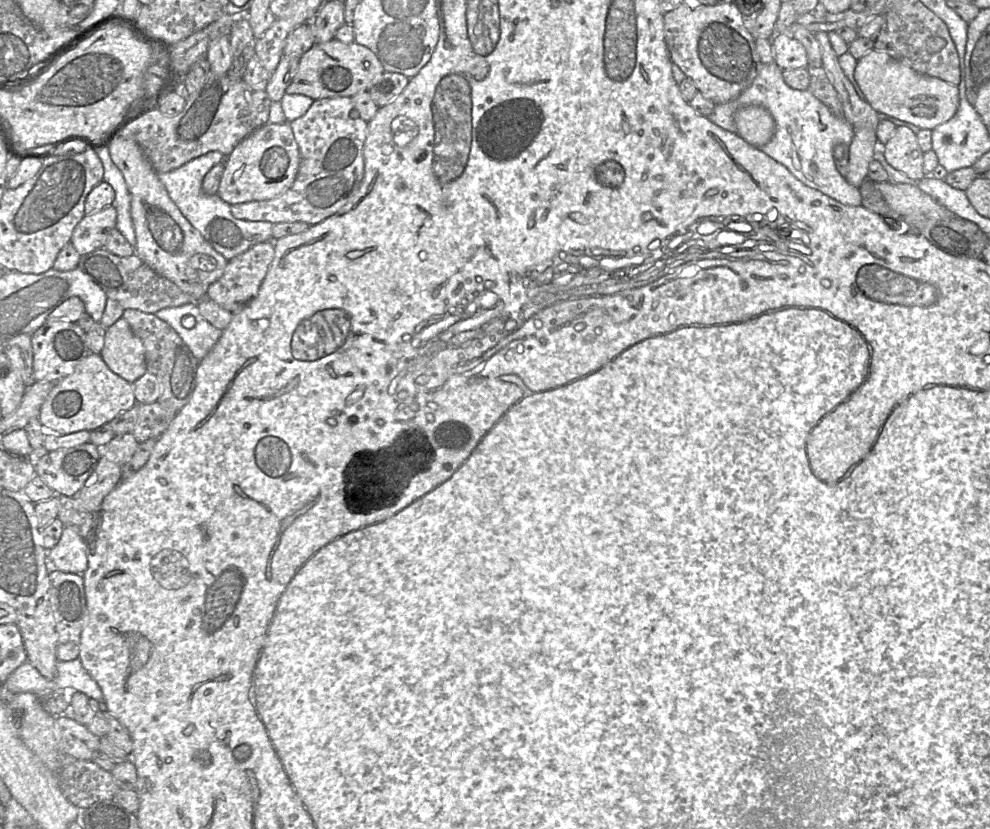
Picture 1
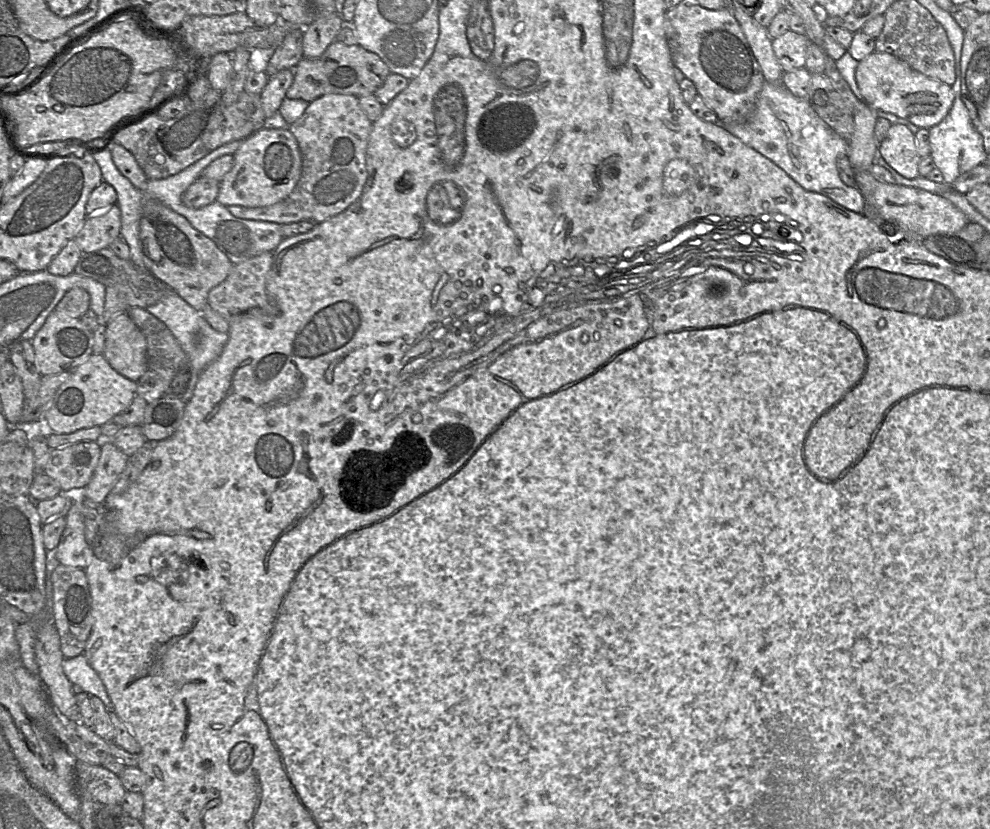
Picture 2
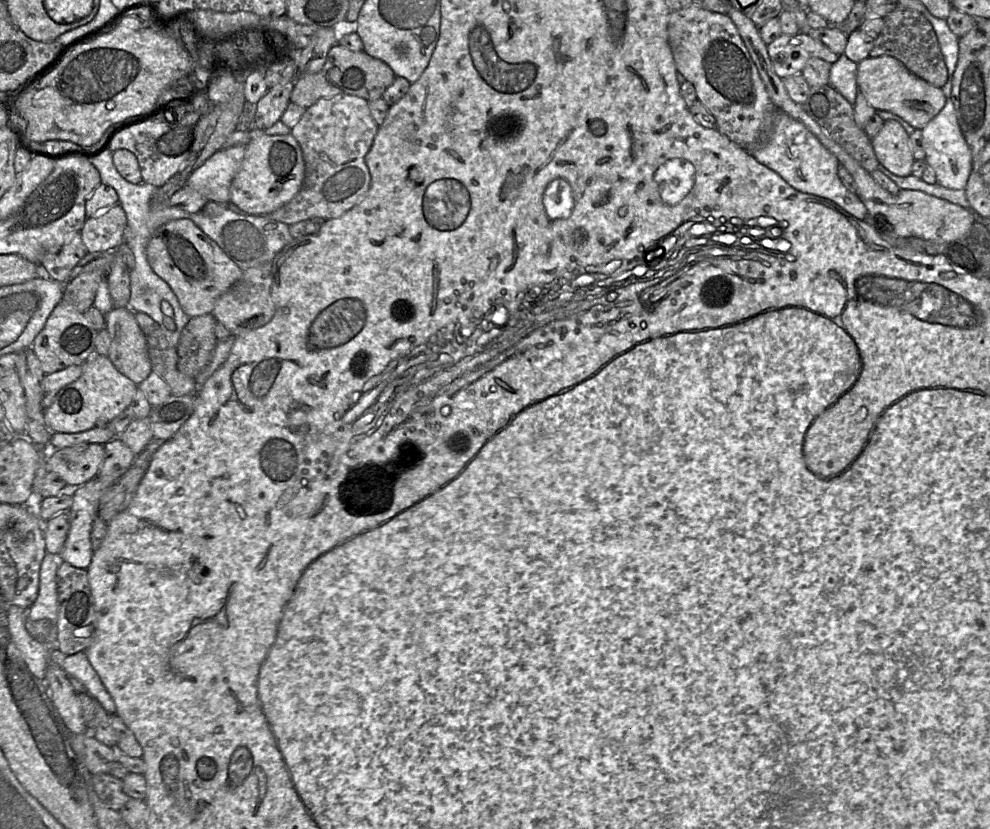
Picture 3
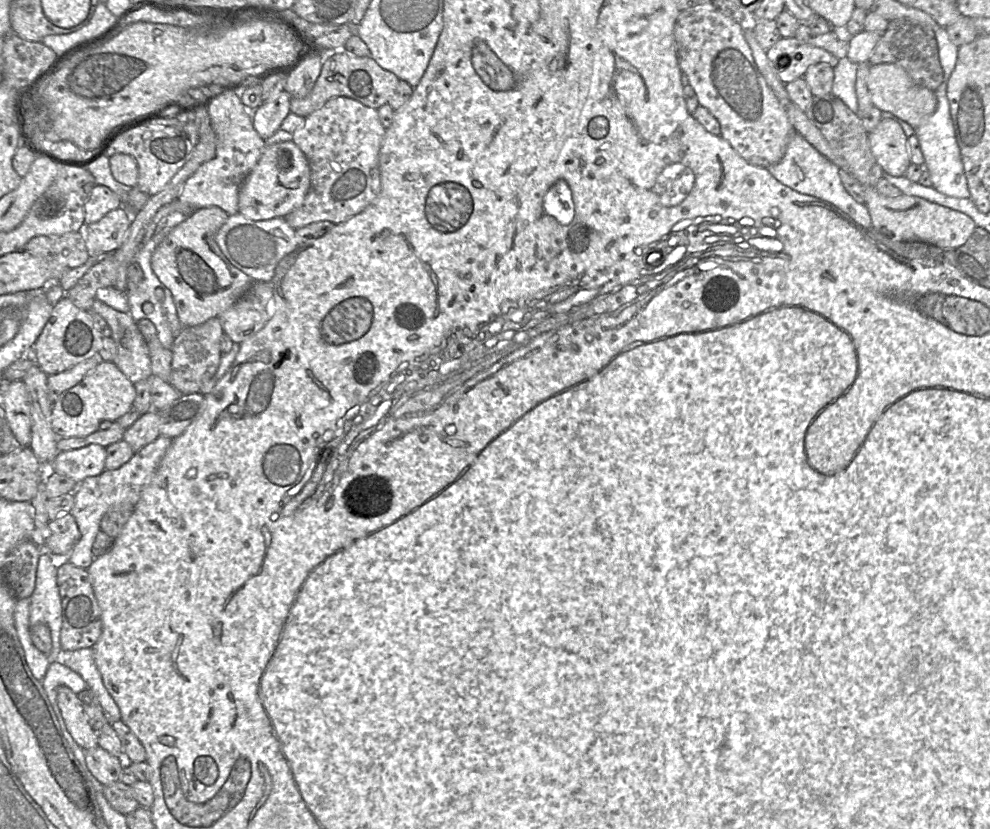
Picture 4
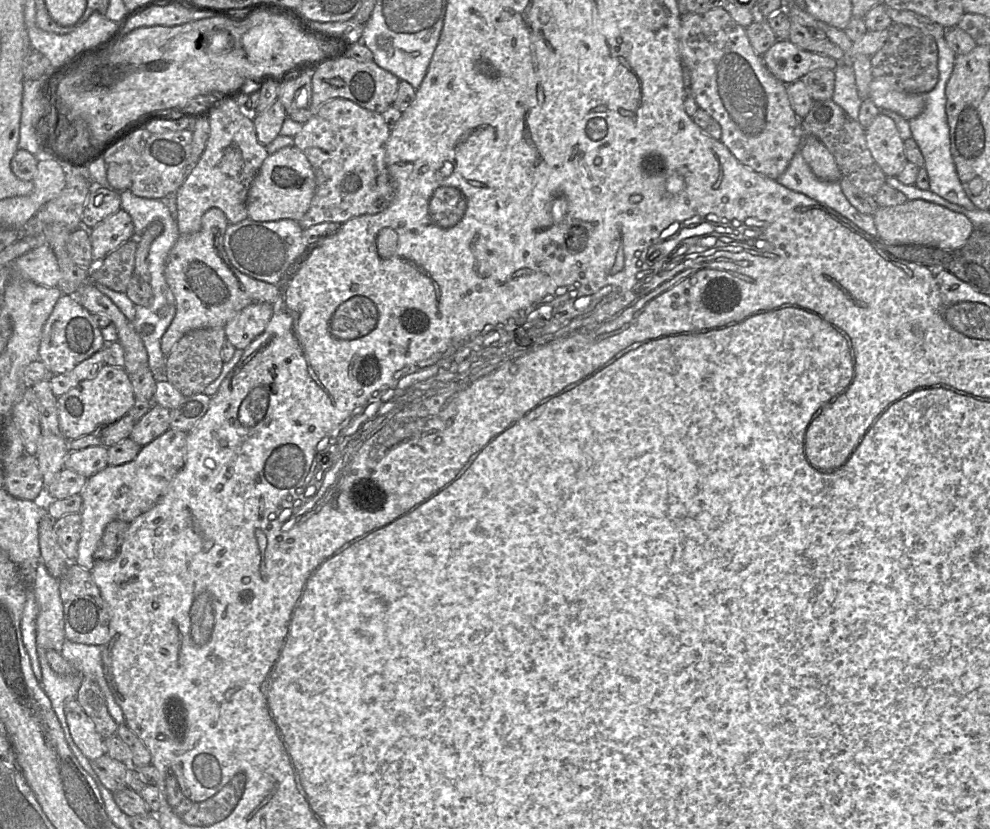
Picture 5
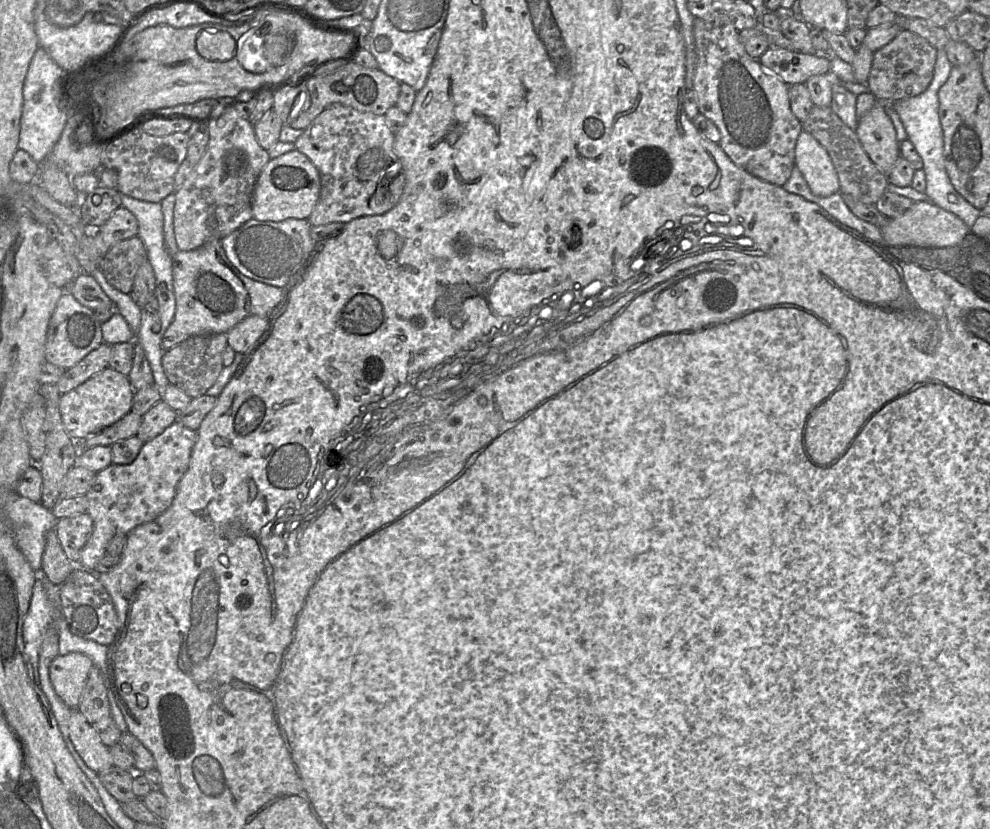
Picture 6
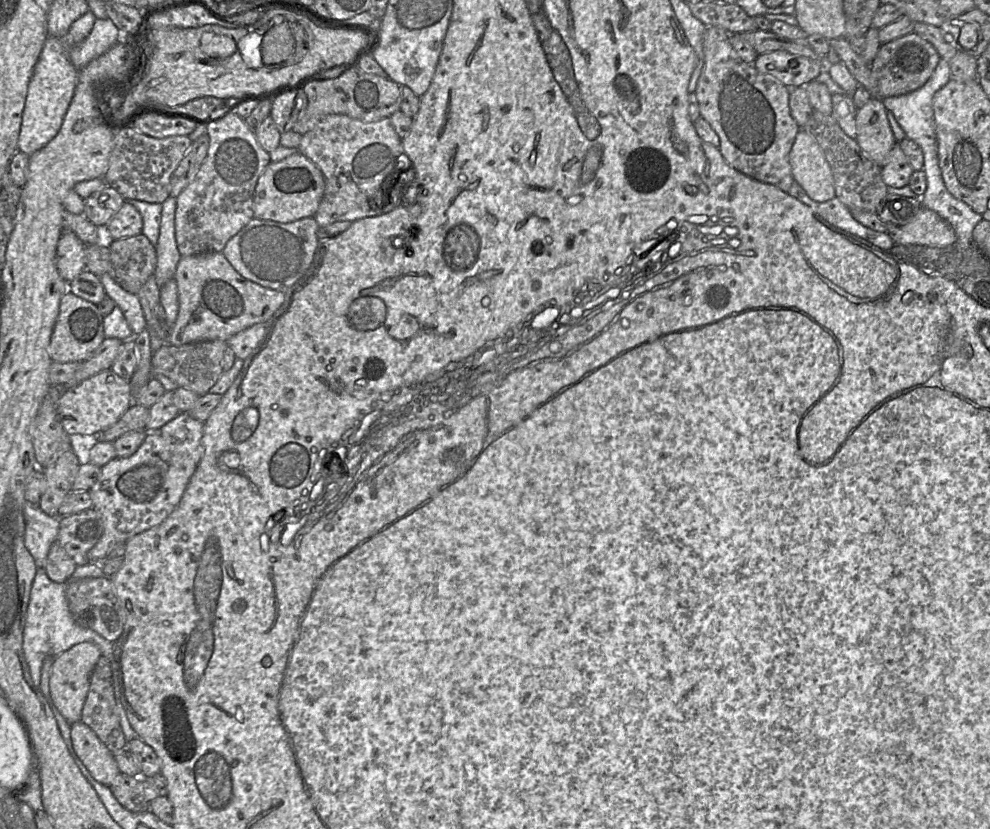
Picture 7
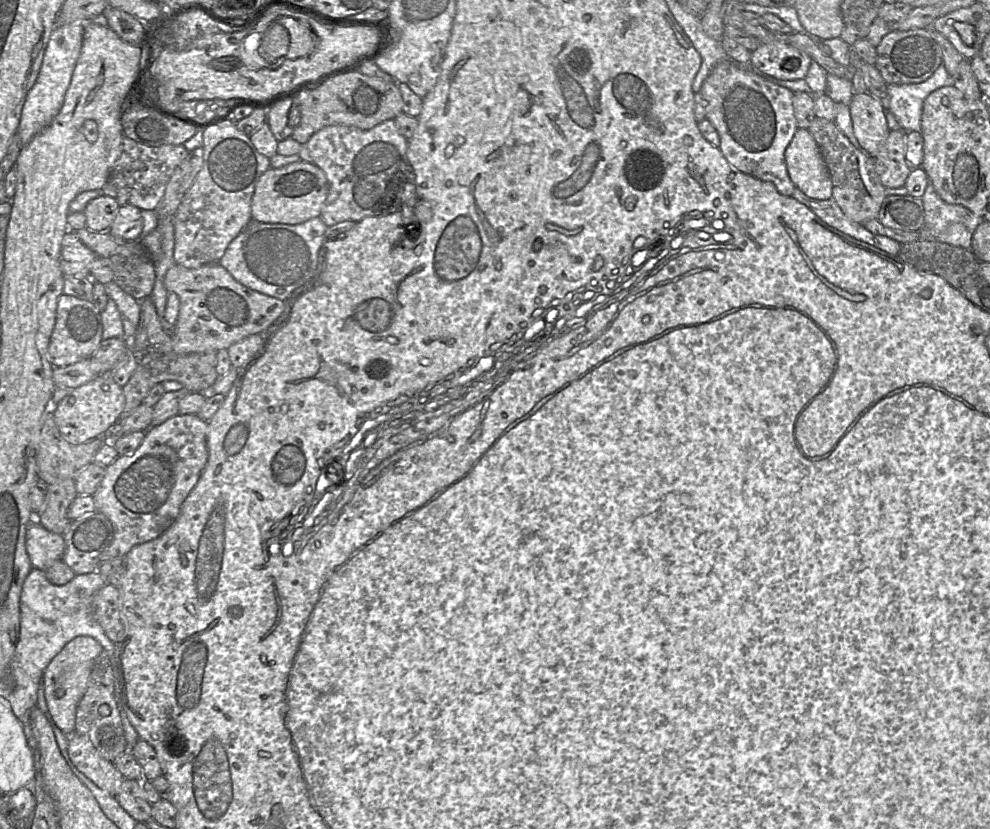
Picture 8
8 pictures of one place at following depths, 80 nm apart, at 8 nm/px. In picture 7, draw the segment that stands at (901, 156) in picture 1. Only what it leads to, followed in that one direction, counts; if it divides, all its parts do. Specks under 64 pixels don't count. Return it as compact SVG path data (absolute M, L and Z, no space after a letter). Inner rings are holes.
M872 97L857 109L855 123L861 150L882 167L896 143L882 99Z

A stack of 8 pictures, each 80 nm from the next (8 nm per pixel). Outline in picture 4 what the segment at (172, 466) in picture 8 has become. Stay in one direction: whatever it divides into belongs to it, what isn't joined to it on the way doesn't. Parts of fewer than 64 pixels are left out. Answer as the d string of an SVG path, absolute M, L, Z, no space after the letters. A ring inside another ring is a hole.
M159 436L152 443L144 446L133 457L120 468L115 470L104 470L97 476L91 476L78 484L77 488L71 492L74 495L74 506L70 513L76 520L80 537L75 542L71 552L64 559L73 565L88 569L94 557L92 545L100 529L100 522L103 515L114 505L120 503L130 503L136 505L139 501L142 490L150 483L167 449L173 439Z

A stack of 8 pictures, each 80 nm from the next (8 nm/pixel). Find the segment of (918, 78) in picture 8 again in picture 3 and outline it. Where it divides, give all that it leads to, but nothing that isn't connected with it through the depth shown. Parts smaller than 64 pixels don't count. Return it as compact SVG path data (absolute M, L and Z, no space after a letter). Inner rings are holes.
M895 9L884 17L882 31L870 51L871 57L882 55L898 59L911 73L936 87L942 88L947 82L948 71L937 35L931 23L918 11Z

